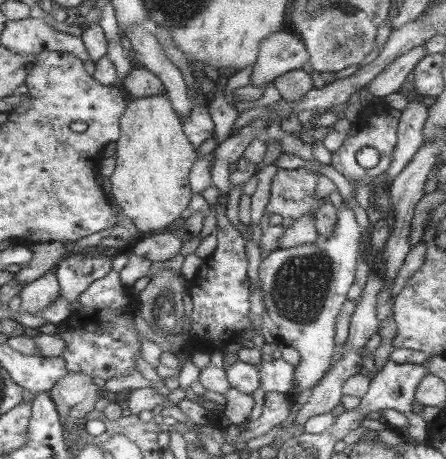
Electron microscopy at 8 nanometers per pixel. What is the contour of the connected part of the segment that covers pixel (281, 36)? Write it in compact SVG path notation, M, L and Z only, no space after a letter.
M283 31L266 36L258 48L258 56L252 64L249 83L261 86L276 76L281 76L289 70L303 68L308 61L308 52L303 40L294 33Z

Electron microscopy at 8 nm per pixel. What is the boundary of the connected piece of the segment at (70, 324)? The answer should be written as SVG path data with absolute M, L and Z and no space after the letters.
M111 271L105 278L93 282L78 302L81 308L73 312L72 317L50 329L67 341L62 356L67 359L69 373L85 373L108 381L137 371L134 356L140 355L141 342L136 338L133 317L138 316L138 296L121 283L119 272Z

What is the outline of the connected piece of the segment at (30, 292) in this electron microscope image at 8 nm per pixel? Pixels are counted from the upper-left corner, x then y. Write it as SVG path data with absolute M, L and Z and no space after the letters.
M55 270L49 271L39 280L25 285L20 294L21 309L31 315L39 315L45 308L55 304L61 294L58 273Z

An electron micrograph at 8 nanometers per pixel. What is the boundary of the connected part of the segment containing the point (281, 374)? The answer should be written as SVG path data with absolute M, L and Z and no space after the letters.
M279 359L270 362L262 361L258 366L258 376L261 378L261 389L265 393L288 393L294 384L294 366Z

